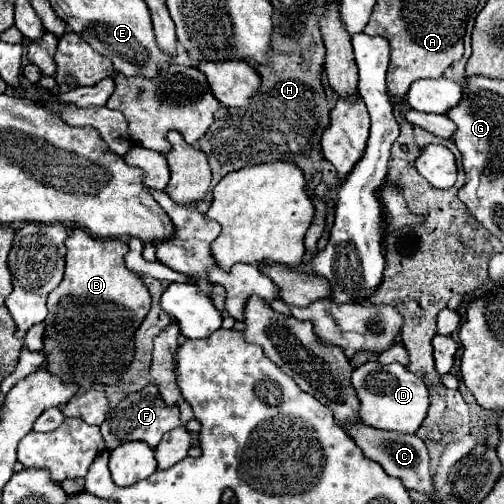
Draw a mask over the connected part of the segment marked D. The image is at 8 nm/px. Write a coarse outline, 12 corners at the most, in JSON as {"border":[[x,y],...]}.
{"border":[[404,365],[354,369],[366,425],[416,433],[430,393]]}

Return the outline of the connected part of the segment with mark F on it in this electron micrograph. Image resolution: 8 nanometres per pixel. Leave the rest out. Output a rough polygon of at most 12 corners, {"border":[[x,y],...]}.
{"border":[[156,385],[126,395],[100,425],[106,449],[152,449],[180,425]]}

